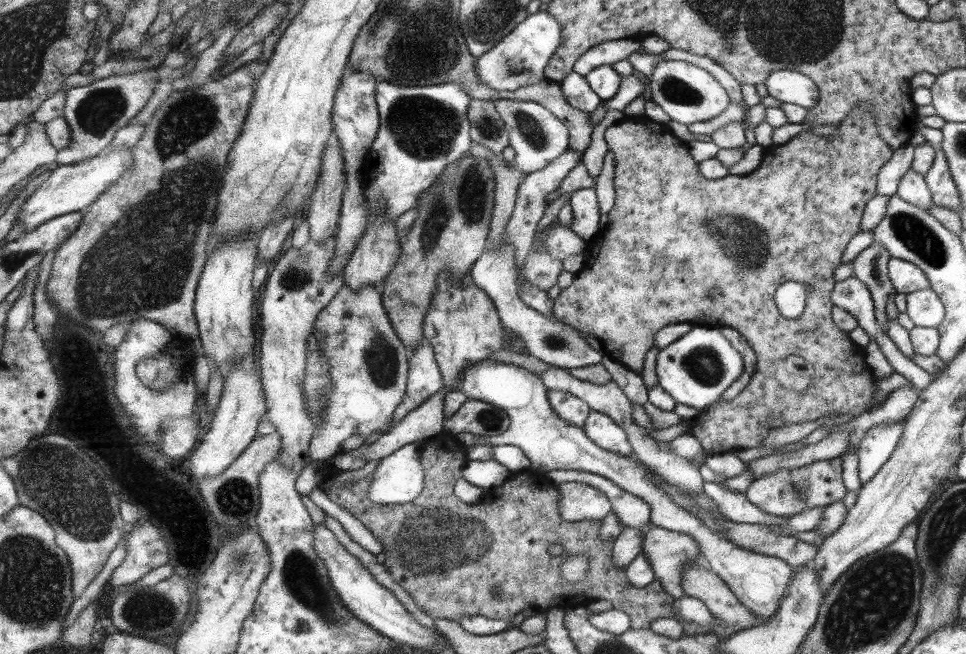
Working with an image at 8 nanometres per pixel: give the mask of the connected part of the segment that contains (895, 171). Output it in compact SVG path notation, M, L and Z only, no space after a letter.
M909 142L892 151L892 156L878 172L877 192L893 196L904 174L910 169L914 157L914 148Z

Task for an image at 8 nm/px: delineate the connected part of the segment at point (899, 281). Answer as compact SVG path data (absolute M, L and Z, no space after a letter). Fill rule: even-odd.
M890 257L888 260L888 277L895 293L907 295L930 288L930 282L918 266L899 258Z

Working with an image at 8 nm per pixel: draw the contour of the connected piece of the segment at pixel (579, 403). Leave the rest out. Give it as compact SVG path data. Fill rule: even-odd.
M547 391L549 402L556 415L570 425L583 428L584 420L588 418L591 409L580 397L561 391Z

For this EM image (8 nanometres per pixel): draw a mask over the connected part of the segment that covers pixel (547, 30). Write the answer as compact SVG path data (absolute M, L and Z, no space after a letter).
M547 11L529 14L494 47L474 59L473 70L478 80L493 90L513 92L517 88L537 84L544 80L549 59L561 43L561 24Z

